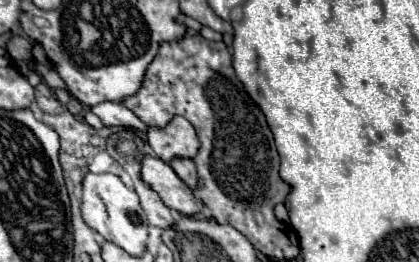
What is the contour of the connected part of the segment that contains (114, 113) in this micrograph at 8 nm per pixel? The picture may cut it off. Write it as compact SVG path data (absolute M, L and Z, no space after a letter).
M102 102L102 104L92 106L90 110L102 120L104 126L124 126L136 132L148 130L148 126L132 110L128 110L122 102Z

